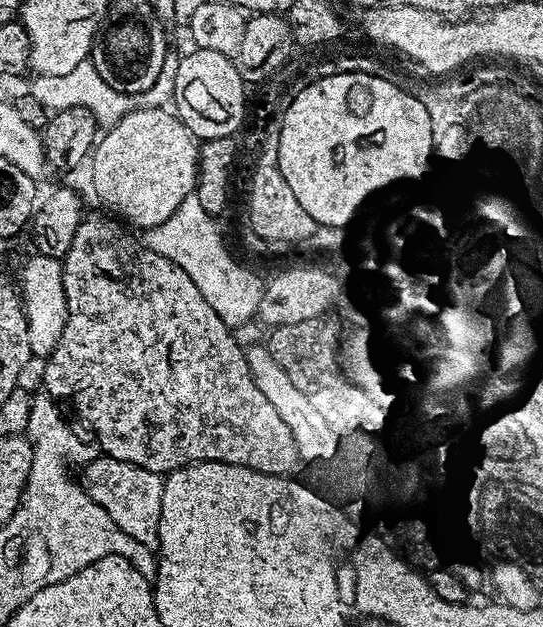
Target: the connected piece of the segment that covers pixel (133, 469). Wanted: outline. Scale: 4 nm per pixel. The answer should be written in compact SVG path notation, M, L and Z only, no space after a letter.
M102 454L101 459L93 459L85 467L83 486L86 493L97 502L127 533L127 537L135 537L139 545L148 551L159 552L159 517L163 505L163 479L156 471L148 471L139 465L131 465L127 461L113 459L107 454Z

